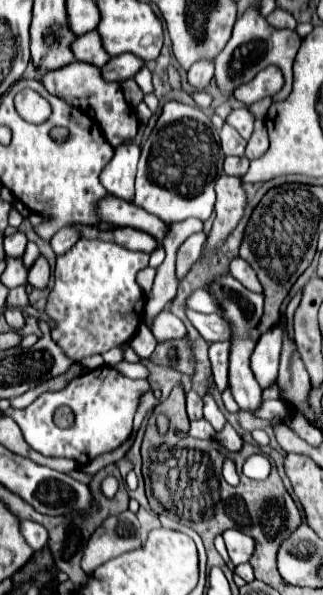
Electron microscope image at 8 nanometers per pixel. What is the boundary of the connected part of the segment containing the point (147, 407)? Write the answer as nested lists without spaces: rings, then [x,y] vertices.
[[[145,391],[143,395],[141,395],[141,401],[139,401],[139,407],[137,407],[137,413],[135,413],[135,431],[141,427],[141,423],[143,423],[143,419],[153,411],[153,407],[159,403],[159,399],[155,399],[153,397],[153,391]]]

